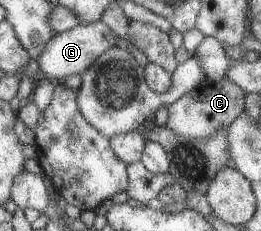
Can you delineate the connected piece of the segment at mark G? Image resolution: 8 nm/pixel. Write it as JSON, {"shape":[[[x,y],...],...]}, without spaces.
{"shape":[[[100,20],[55,34],[52,39],[46,41],[45,48],[36,57],[39,76],[52,83],[60,83],[69,75],[83,73],[90,65],[94,64],[94,59],[98,55],[105,53],[106,49],[113,48],[114,41],[116,41],[116,35]]]}

